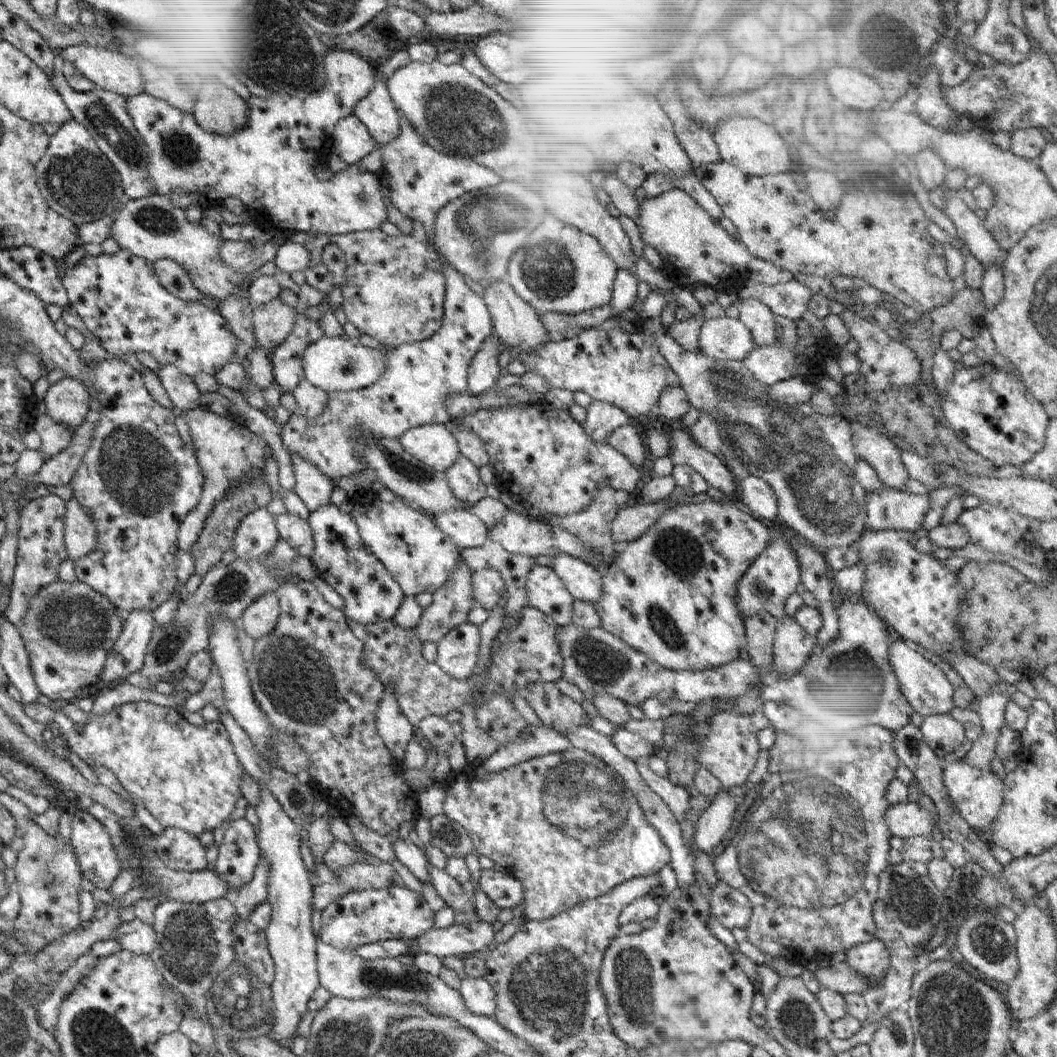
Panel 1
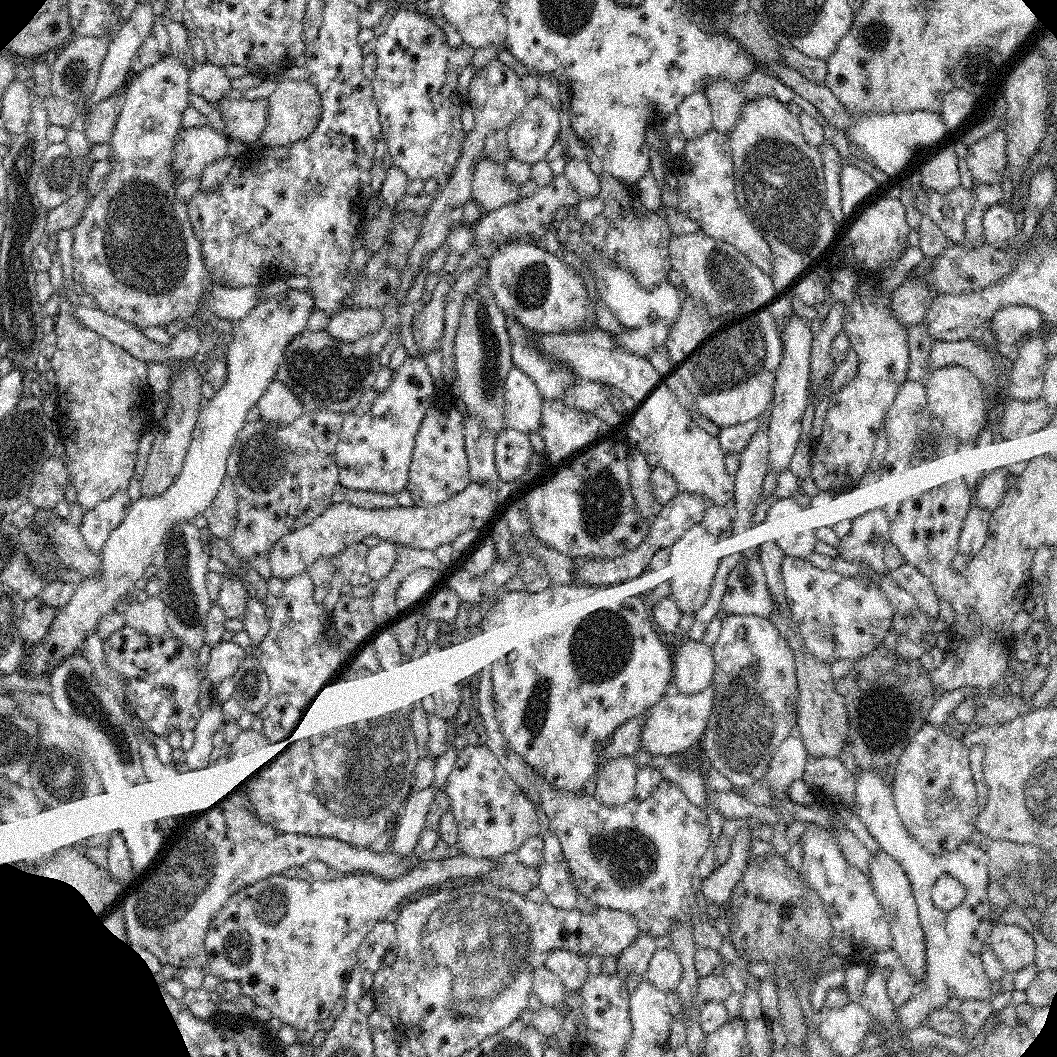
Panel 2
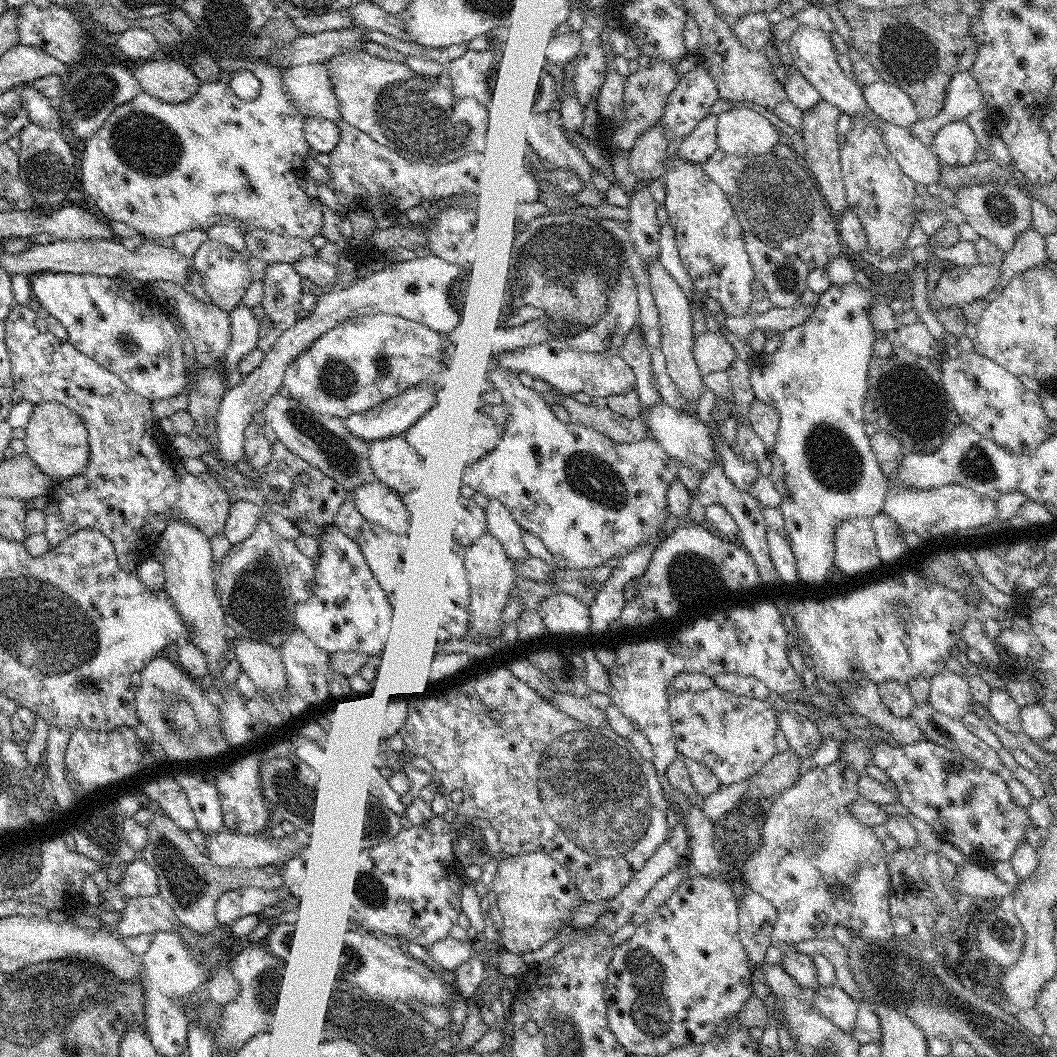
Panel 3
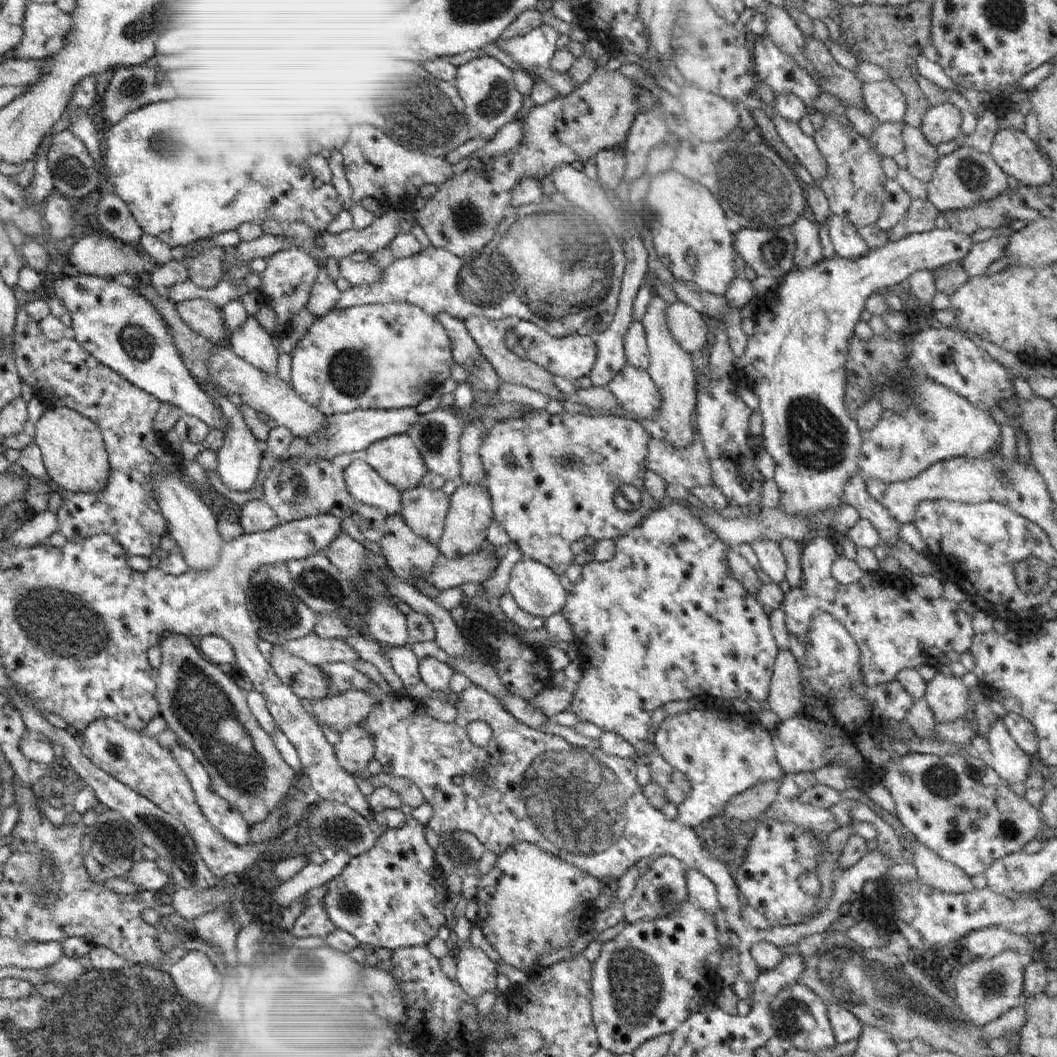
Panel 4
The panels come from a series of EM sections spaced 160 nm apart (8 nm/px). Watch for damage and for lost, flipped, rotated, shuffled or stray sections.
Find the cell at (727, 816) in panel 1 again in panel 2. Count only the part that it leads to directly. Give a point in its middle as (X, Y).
(178, 879)

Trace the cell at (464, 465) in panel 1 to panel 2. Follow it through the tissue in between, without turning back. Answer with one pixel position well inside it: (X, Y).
(513, 452)

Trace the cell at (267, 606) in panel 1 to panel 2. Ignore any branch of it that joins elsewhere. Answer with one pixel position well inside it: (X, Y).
(279, 406)

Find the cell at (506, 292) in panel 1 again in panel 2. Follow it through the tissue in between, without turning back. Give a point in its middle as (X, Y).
(685, 335)

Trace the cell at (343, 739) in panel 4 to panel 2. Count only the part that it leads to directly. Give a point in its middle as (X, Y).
(342, 525)

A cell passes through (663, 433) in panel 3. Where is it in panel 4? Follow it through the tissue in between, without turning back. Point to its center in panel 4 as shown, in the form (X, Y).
(633, 388)

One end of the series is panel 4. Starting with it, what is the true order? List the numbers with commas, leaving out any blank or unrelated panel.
4, 3, 2, 1

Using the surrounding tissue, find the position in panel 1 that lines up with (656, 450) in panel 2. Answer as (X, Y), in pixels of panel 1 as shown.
(575, 384)

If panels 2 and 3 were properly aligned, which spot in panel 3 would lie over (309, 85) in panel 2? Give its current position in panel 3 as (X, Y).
(46, 395)

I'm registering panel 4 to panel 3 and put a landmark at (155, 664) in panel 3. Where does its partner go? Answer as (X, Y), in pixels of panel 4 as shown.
(176, 656)

